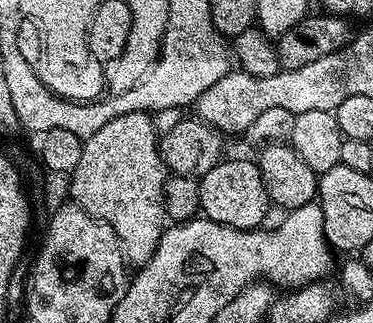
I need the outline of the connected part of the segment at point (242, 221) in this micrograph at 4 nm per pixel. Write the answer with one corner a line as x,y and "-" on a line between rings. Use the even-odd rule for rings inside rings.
223,159
218,165
212,167
207,174
204,174
198,181
200,187
200,213
205,220
215,221
224,227
233,229
254,229
263,224
266,212
272,209
272,202
268,191
264,187
264,175
260,175
260,167
257,160
250,161
229,161

